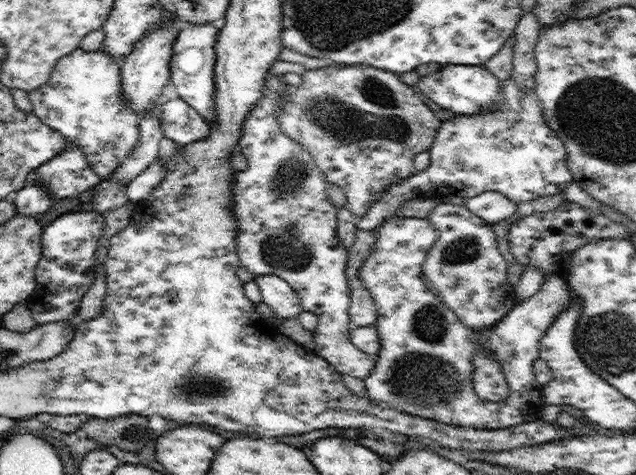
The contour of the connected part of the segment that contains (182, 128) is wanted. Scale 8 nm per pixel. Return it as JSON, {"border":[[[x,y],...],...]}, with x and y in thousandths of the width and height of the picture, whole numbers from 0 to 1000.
{"border":[[[285,204],[269,208],[255,221],[253,272],[256,272],[256,288],[272,295],[278,307],[294,307],[297,303],[310,301],[313,295],[322,295],[322,291],[329,291],[332,274],[329,261],[322,257],[322,251]]]}

